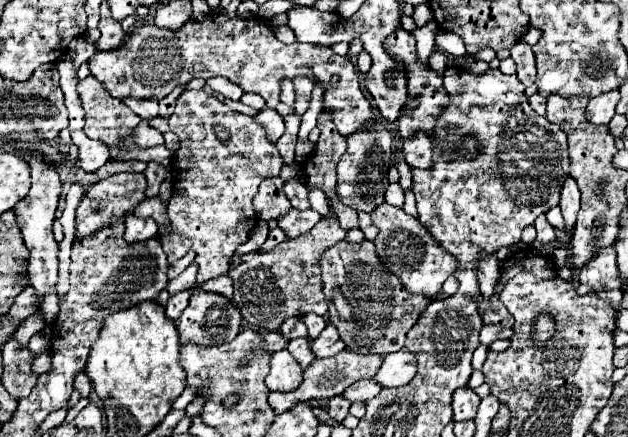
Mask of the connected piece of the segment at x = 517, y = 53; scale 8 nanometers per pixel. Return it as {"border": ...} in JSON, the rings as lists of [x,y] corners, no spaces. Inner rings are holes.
{"border":[[[517,42],[513,48],[511,48],[511,58],[515,60],[517,64],[517,78],[525,84],[525,86],[531,86],[535,82],[535,56],[533,56],[533,50],[531,46],[523,44],[523,42]]]}

